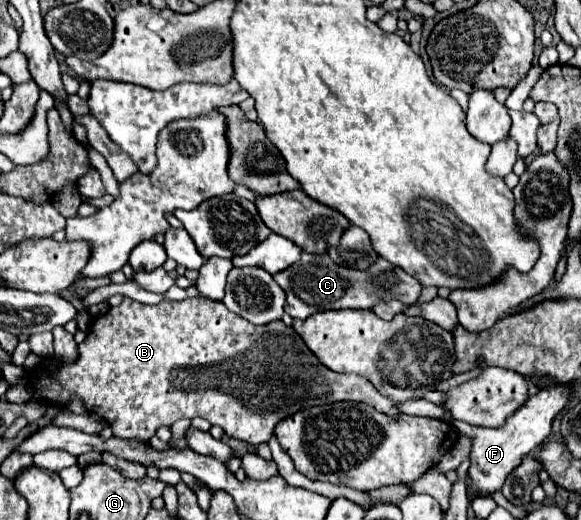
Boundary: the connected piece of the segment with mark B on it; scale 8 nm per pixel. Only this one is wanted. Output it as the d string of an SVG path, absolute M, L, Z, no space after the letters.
M123 297L119 307L109 307L105 315L99 315L93 321L85 341L79 345L77 361L59 367L59 381L51 381L47 371L43 371L41 385L47 401L63 407L67 393L75 393L75 397L83 399L89 413L99 415L111 425L117 437L139 437L141 441L149 441L161 425L173 425L183 417L203 417L211 425L219 425L227 435L259 445L269 441L281 417L289 417L305 407L337 401L367 403L391 419L401 415L397 403L387 395L381 395L365 377L339 375L321 365L303 339L283 321L259 329L257 325L243 321L243 317L227 311L221 301L203 297L183 301L163 299L157 305L143 305L131 297Z

